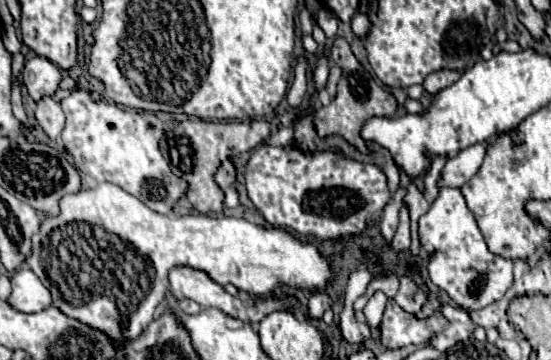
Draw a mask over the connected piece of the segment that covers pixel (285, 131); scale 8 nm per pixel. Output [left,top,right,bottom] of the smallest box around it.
[268,126,293,145]

